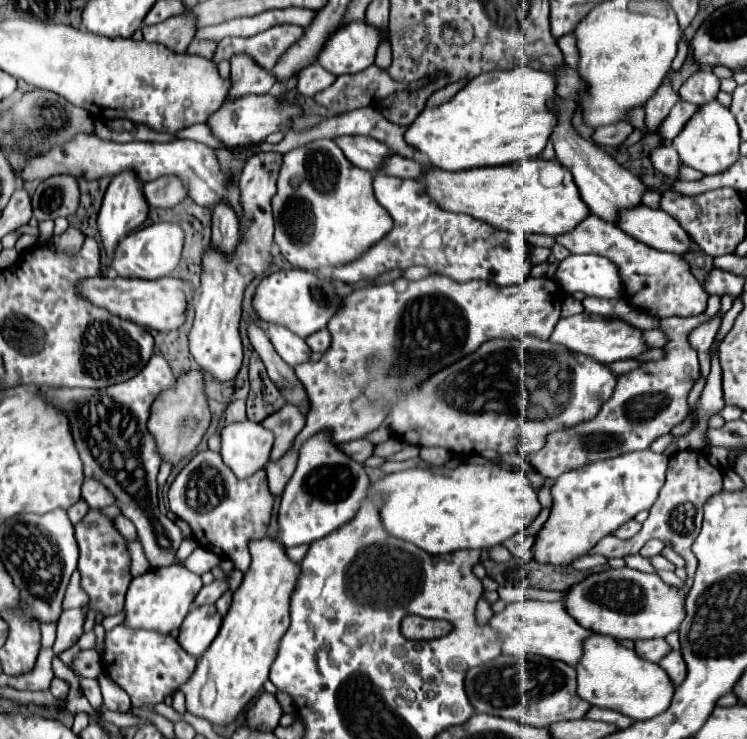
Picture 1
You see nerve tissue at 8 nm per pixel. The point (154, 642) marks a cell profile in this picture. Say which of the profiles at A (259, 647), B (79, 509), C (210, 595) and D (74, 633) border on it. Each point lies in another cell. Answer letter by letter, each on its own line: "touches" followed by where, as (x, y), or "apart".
A: touches (190, 676)
B: apart
C: apart
D: apart

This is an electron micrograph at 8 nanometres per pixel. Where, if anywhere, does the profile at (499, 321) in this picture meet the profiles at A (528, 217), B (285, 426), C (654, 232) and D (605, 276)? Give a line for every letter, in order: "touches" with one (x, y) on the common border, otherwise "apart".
A: apart
B: touches (298, 433)
C: apart
D: touches (559, 286)

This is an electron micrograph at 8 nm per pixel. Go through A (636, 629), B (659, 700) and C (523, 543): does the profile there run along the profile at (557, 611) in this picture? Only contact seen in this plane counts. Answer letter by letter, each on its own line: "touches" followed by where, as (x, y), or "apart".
A: touches (574, 618)
B: touches (583, 649)
C: apart

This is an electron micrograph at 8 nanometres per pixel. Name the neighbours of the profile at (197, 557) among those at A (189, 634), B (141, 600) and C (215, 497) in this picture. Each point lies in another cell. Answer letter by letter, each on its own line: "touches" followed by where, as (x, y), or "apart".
A: apart
B: touches (190, 569)
C: touches (211, 551)

